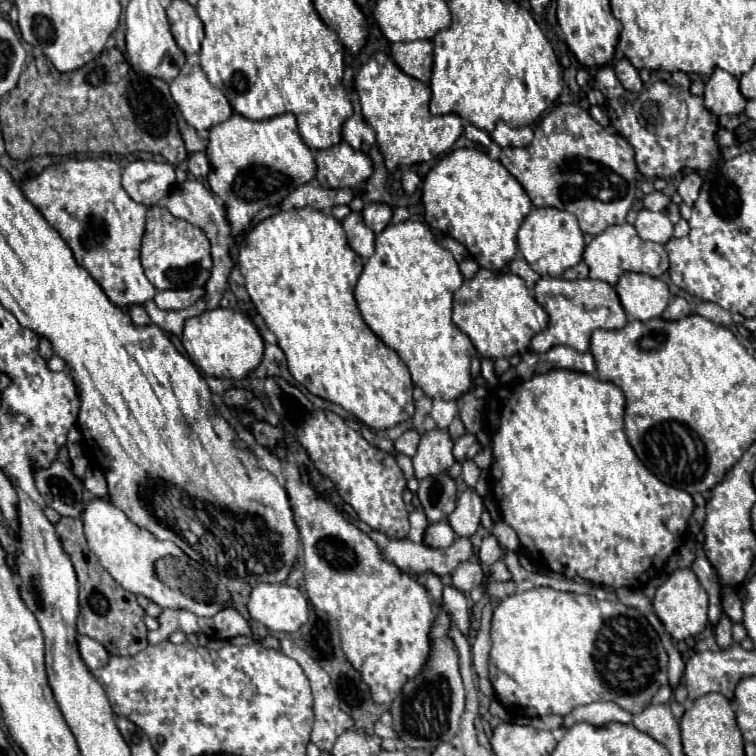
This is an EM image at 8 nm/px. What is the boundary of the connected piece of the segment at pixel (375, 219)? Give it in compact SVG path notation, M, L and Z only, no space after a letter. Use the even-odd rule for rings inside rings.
M371 203L363 209L365 225L369 225L369 229L373 229L375 233L381 233L389 225L391 215L393 215L393 211L385 203Z

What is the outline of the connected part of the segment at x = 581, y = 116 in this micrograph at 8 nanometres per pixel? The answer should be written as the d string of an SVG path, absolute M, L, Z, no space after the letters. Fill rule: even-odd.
M557 105L537 125L535 139L529 147L521 147L521 149L505 147L501 151L499 161L525 187L535 207L555 207L561 211L575 213L583 233L599 235L611 225L625 223L627 211L635 201L637 167L633 161L633 147L623 137L603 129L595 119L591 119L589 111L581 109L579 105Z

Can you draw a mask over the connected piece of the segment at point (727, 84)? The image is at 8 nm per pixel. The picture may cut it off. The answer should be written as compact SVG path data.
M715 69L705 83L705 107L719 115L739 115L745 107L745 99L739 91L739 81L723 69Z

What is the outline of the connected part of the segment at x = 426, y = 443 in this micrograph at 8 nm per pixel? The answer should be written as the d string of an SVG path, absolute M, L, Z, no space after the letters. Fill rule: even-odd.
M431 429L421 435L421 443L413 457L415 477L425 479L429 475L445 473L453 463L453 439L447 429Z

